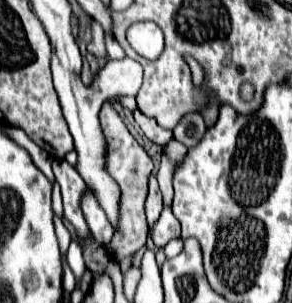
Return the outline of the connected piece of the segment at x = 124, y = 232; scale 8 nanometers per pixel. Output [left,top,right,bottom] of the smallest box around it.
[100,100,154,260]

